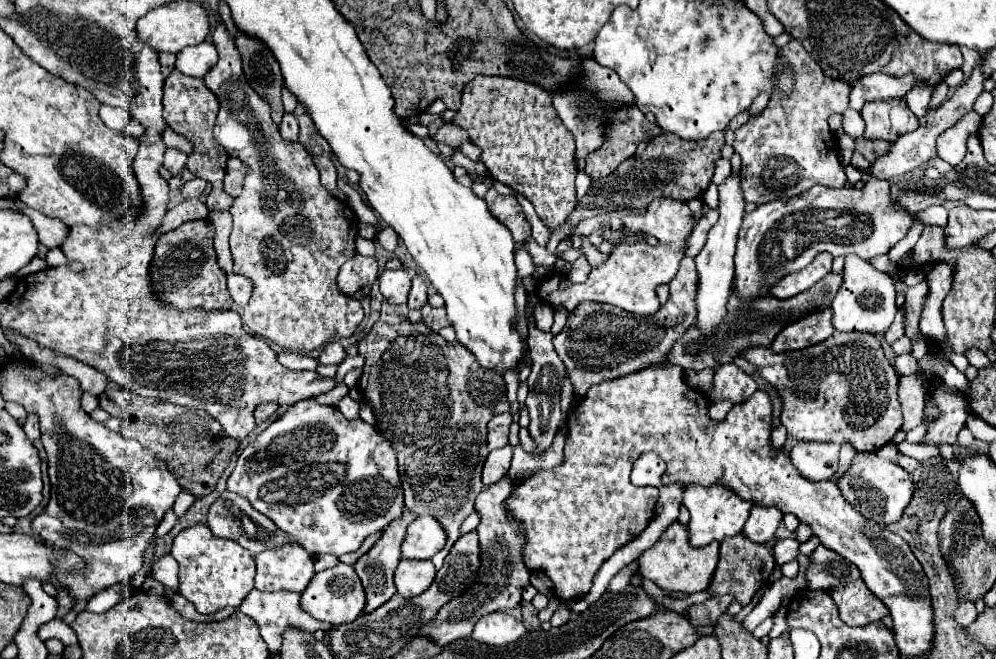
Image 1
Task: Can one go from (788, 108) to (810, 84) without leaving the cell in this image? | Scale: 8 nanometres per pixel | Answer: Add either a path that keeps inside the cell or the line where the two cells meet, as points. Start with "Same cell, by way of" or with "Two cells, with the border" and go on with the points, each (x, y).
Same cell, by way of (799, 96)

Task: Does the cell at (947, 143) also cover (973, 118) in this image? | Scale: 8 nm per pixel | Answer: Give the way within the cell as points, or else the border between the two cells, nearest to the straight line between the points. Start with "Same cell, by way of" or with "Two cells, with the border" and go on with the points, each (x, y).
Same cell, by way of (960, 133)

